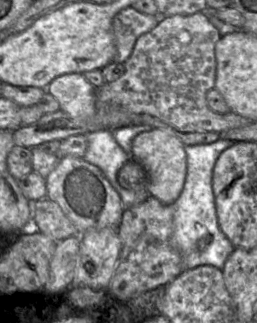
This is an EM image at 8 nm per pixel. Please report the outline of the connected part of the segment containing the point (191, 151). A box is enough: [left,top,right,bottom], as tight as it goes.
[172,138,235,270]

